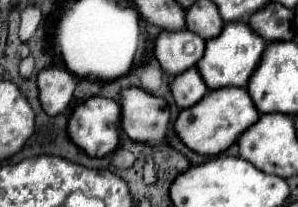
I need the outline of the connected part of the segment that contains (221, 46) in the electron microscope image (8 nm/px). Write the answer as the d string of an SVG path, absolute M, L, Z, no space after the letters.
M229 22L229 24L225 24L223 32L217 38L211 38L207 42L205 54L203 54L201 62L197 64L197 70L201 72L205 84L211 90L225 88L225 86L245 88L249 84L251 74L257 70L257 66L263 58L265 46L267 46L267 42L259 34L253 34L253 30L249 30L247 22Z

